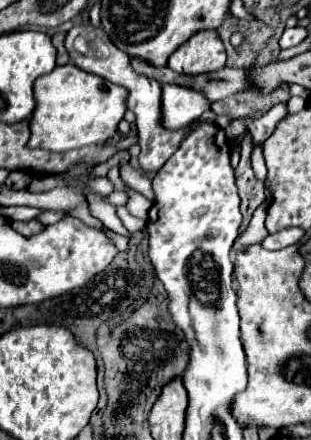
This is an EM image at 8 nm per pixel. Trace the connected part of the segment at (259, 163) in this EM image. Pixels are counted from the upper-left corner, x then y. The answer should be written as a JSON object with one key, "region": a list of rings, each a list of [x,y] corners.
{"region":[[[253,145],[251,152],[251,166],[254,175],[258,180],[264,181],[267,174],[267,168],[263,157],[263,146]]]}

